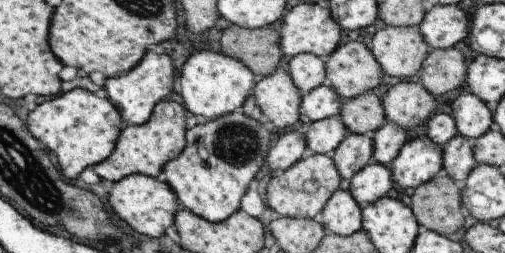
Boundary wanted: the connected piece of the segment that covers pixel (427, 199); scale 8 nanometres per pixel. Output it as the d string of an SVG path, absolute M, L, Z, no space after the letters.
M445 173L415 188L409 206L417 223L446 237L467 226L461 189Z

